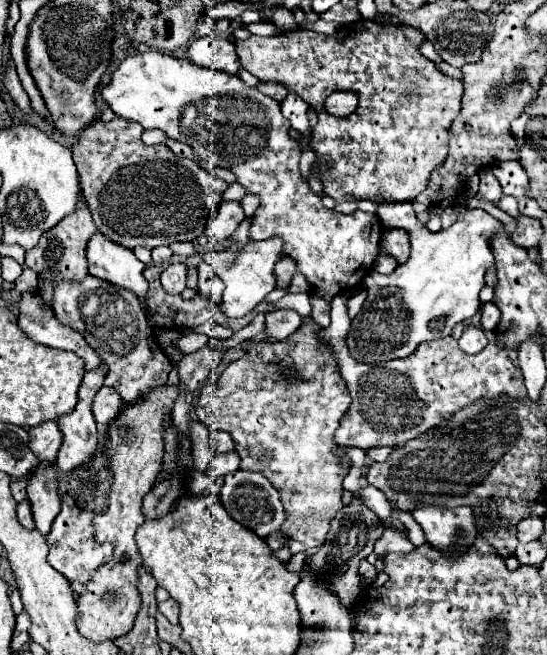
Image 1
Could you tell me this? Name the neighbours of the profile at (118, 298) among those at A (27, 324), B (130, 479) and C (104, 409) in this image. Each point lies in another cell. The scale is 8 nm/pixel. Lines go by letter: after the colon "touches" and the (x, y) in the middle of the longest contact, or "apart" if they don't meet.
A: touches (80, 334)
B: touches (146, 392)
C: touches (116, 390)

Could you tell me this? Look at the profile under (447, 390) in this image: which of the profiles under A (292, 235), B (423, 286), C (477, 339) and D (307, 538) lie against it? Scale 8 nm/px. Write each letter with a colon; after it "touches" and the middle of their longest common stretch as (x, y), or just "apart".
A: touches (338, 293)
B: touches (387, 360)
C: touches (467, 352)
D: touches (341, 379)

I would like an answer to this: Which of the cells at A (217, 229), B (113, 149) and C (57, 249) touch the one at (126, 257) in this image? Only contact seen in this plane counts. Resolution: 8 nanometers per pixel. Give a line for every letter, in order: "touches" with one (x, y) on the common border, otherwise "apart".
A: apart
B: touches (115, 242)
C: touches (85, 252)

